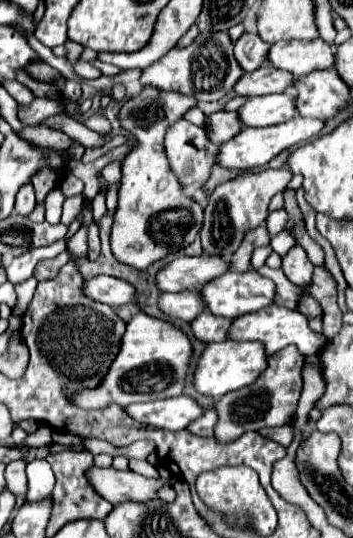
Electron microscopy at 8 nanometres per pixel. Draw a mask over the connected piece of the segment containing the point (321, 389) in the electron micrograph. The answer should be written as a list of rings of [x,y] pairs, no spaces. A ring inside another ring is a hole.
[[[319,355],[305,357],[303,391],[301,391],[301,399],[299,399],[299,405],[297,405],[297,423],[295,423],[295,427],[301,427],[305,431],[305,435],[309,433],[309,427],[305,423],[307,421],[307,413],[315,407],[315,403],[325,393],[325,381],[323,381],[323,373],[321,373],[319,367],[321,367]]]

